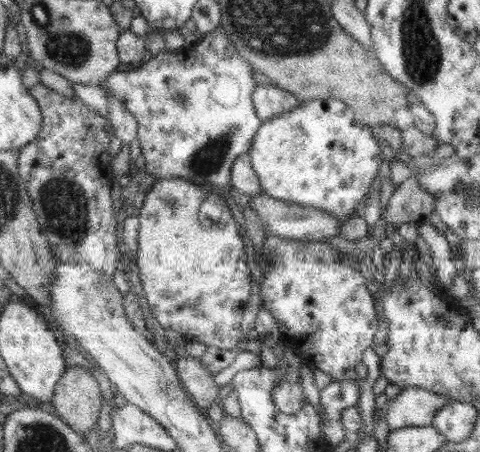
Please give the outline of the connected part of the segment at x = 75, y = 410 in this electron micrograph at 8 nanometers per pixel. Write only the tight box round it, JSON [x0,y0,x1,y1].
[51,366,104,435]

